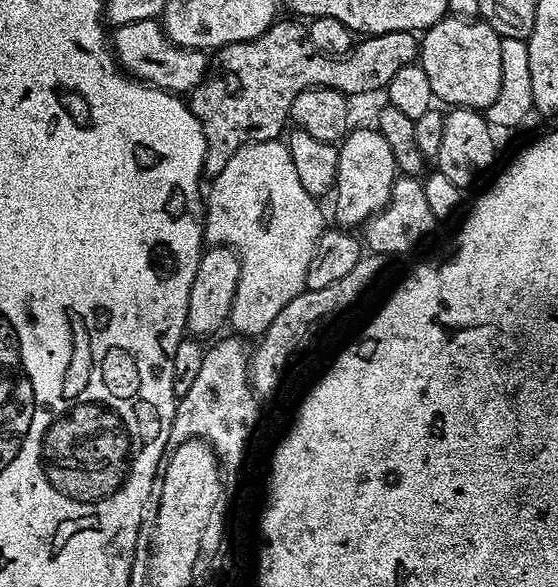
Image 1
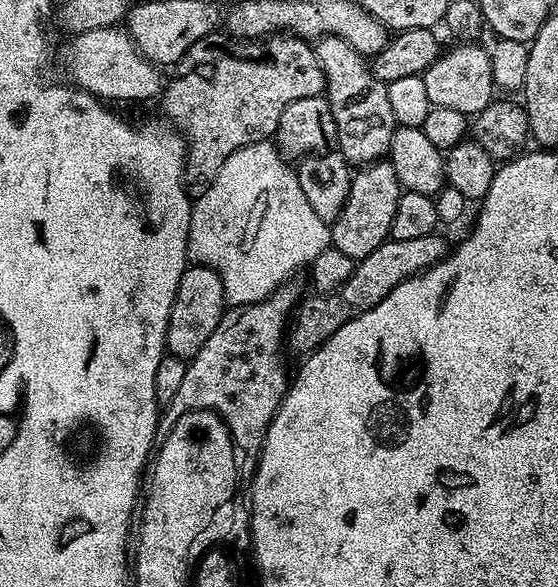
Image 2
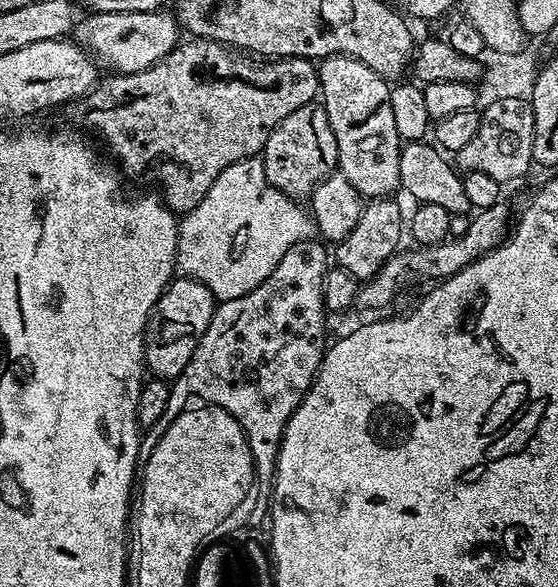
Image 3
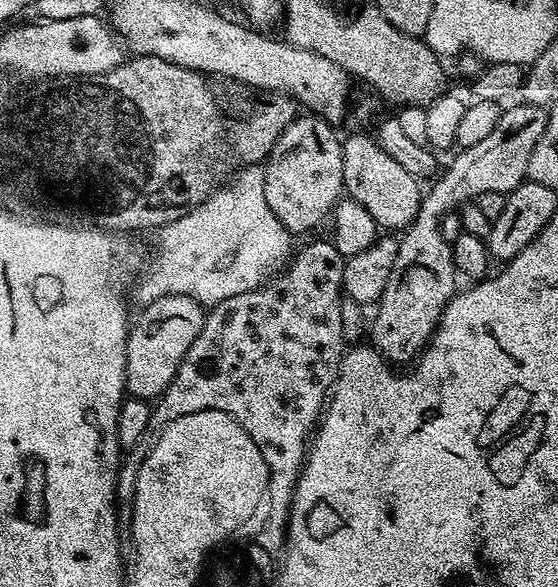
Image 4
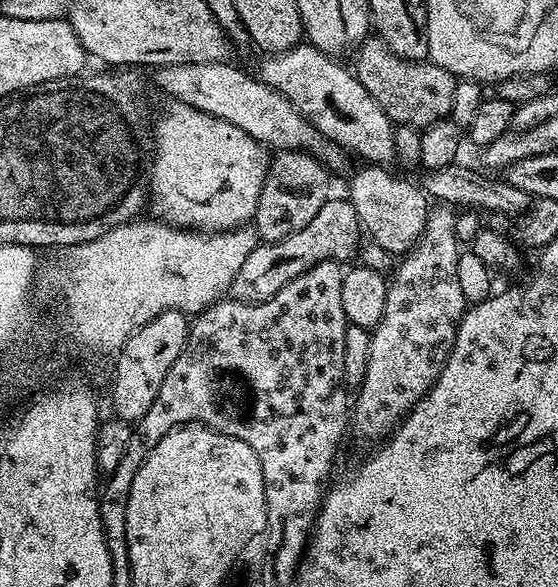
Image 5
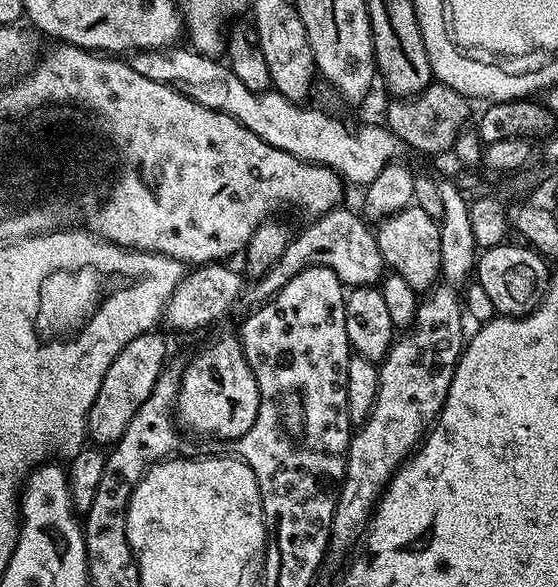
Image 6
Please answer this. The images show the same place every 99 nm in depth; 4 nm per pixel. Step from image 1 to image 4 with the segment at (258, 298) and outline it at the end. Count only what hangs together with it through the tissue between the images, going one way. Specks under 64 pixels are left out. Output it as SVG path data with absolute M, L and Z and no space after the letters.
M245 166L235 173L236 177L229 182L225 188L217 187L211 196L204 203L200 204L193 212L187 212L182 218L178 218L174 222L165 224L159 229L160 245L156 248L156 269L149 274L144 280L144 285L141 286L140 292L145 297L145 301L151 302L162 298L163 296L189 296L194 298L201 306L211 306L218 302L226 302L226 298L234 298L238 294L246 294L259 288L261 284L269 277L273 271L278 258L285 252L290 240L290 233L284 229L282 222L278 222L278 218L274 218L274 214L270 210L270 206L266 206L266 198L264 197L264 169L260 166Z

